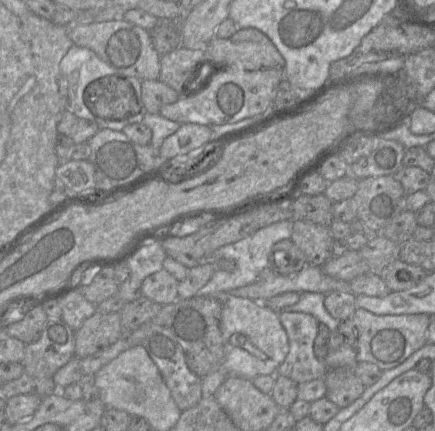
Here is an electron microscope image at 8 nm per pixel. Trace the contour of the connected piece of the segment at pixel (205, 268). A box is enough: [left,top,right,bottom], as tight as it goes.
[178,259,235,299]

